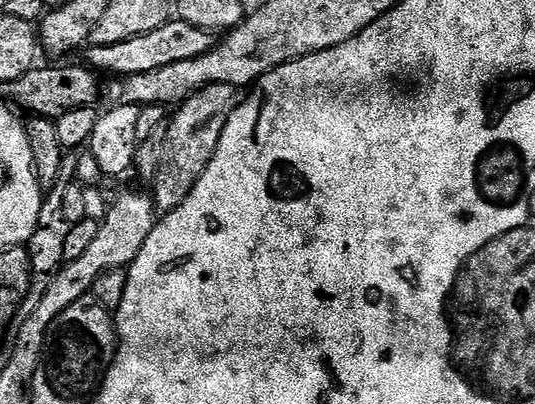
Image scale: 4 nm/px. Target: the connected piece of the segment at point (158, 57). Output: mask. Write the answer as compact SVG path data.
M171 18L164 26L152 30L148 34L140 34L136 38L128 38L128 42L116 42L101 46L90 46L85 49L85 63L91 69L103 68L106 72L114 72L118 76L132 74L148 74L148 70L160 70L160 66L172 66L172 62L185 62L188 58L200 58L200 54L208 54L208 50L216 43L211 33L200 30L196 26L188 26L188 22Z

